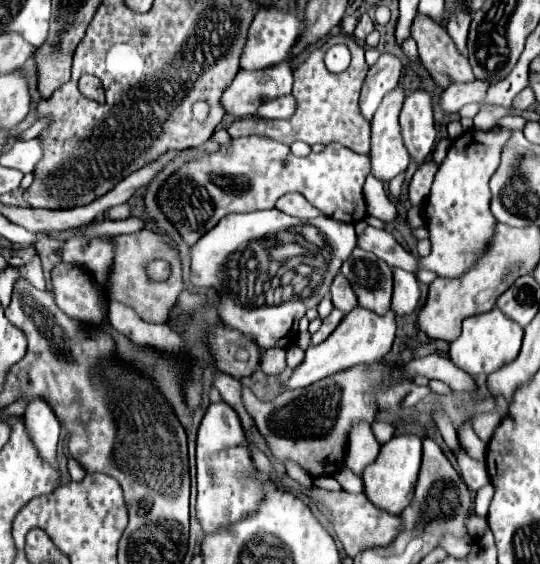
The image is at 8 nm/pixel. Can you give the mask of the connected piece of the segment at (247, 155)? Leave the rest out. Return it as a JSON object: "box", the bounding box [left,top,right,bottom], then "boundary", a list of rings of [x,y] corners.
{"box":[157,136,371,246],"boundary":[[[247,136],[233,138],[231,144],[221,146],[217,152],[207,152],[199,158],[191,158],[179,170],[175,170],[159,188],[157,204],[167,216],[167,220],[175,226],[185,244],[193,246],[205,232],[209,232],[223,216],[231,212],[255,212],[275,208],[277,200],[289,192],[303,194],[315,208],[319,208],[325,216],[341,222],[359,222],[365,216],[365,198],[363,198],[363,182],[371,170],[369,155],[358,154],[331,142],[325,146],[321,154],[309,154],[305,158],[297,158],[291,154],[289,146],[279,144],[275,140],[265,140],[263,136]]]}

